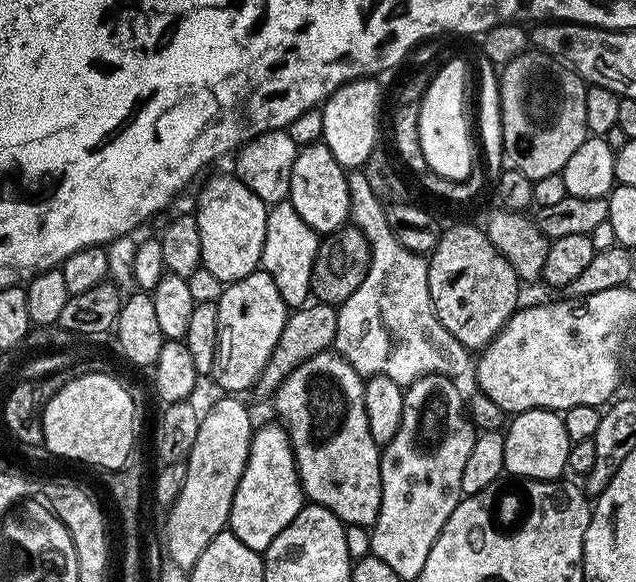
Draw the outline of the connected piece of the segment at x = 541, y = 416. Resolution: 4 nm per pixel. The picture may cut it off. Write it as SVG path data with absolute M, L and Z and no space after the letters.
M530 409L510 418L503 438L505 443L504 470L508 474L532 481L554 481L564 476L568 468L572 441L565 435L562 416L553 409Z

